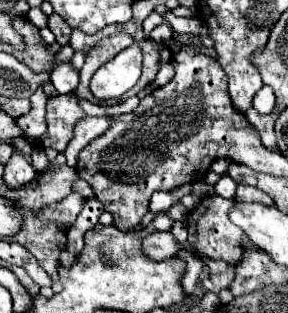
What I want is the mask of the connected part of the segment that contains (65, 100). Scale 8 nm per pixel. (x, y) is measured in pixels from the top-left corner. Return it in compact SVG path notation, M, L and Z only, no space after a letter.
M74 93L48 98L48 106L46 106L48 130L42 136L40 144L42 146L52 146L58 152L64 152L70 138L72 138L74 122L78 122L78 118L84 118L84 112L78 106Z

